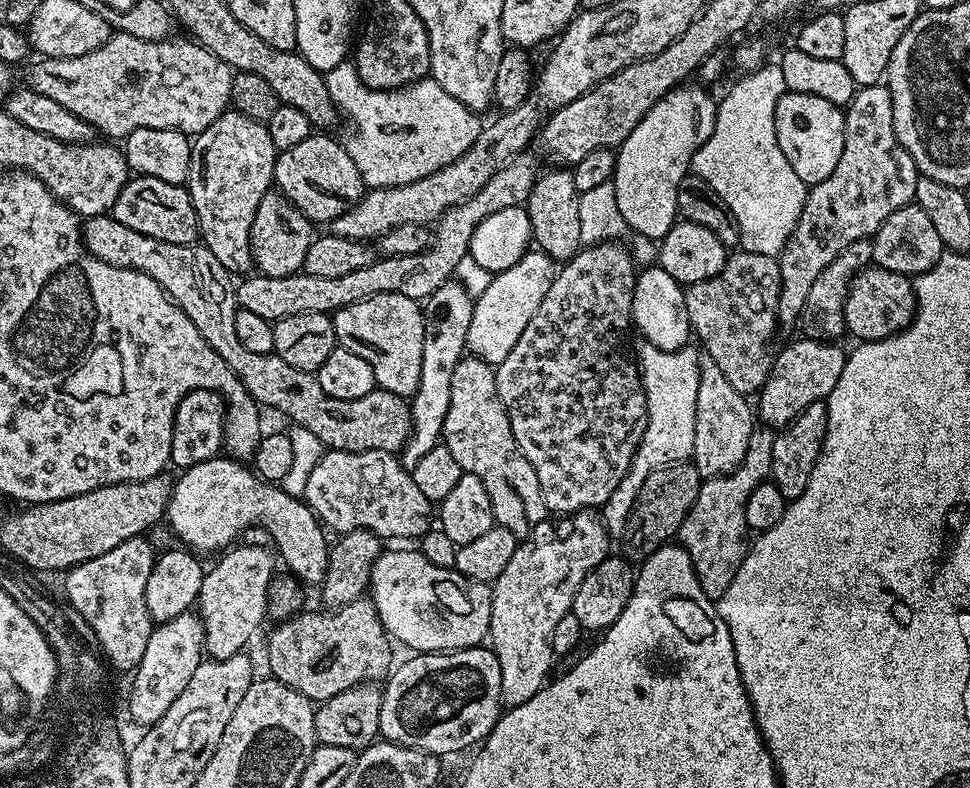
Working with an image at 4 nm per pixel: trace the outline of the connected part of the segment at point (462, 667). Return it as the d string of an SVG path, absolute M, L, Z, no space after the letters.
M477 646L474 648L458 648L455 652L426 652L423 654L409 655L409 660L404 665L397 667L389 675L386 683L383 685L381 698L381 722L380 733L385 741L389 744L401 744L414 750L429 752L431 756L447 758L455 752L464 752L468 747L479 745L486 737L491 734L492 727L500 721L502 711L502 670L496 657L496 653L488 646Z

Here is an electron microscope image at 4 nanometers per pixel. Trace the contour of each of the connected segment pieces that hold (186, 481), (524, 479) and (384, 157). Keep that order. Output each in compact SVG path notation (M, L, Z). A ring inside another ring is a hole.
M228 456L212 457L206 462L196 463L185 469L180 478L176 478L172 487L171 498L168 500L166 522L175 534L189 549L224 550L235 540L240 532L249 531L253 526L266 531L267 537L274 540L285 564L287 571L298 580L313 586L323 583L326 566L329 562L329 540L326 540L326 530L315 516L311 508L297 496L290 496L279 485L263 481L247 465Z
M465 355L458 366L454 366L450 410L446 410L442 443L454 454L462 471L482 478L482 486L486 486L486 494L490 494L492 519L499 527L523 538L546 519L538 474L534 474L534 466L520 453L514 430L510 430L510 418L502 406L502 398L498 398L496 369L477 356Z
M347 59L334 66L324 81L333 105L337 109L344 108L352 123L352 137L346 140L346 147L369 189L418 182L418 178L426 178L426 174L450 166L450 162L462 158L462 154L474 146L482 127L477 113L458 102L458 98L446 94L431 78L383 92L366 86L356 73L355 63Z

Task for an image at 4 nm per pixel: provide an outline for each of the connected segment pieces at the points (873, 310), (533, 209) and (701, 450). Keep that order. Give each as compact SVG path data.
M869 266L853 276L848 284L848 292L844 295L844 326L847 335L857 336L860 342L890 338L896 332L902 332L916 316L916 289L913 281L901 272L891 272L885 268Z
M556 166L545 174L537 175L534 186L528 195L527 210L532 227L535 247L544 252L554 262L567 262L582 247L582 225L578 218L580 194L574 186L571 171L564 166Z
M707 354L699 357L700 377L698 378L698 406L696 407L696 421L694 422L694 450L691 454L691 461L698 470L701 479L712 479L724 476L735 470L745 457L746 449L749 445L749 434L755 428L754 408L748 405L749 401L722 375L722 370L718 370L718 365L714 358Z

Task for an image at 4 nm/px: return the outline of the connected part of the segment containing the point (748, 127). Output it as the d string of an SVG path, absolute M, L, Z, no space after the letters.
M776 62L765 63L739 78L725 94L724 101L719 101L714 134L694 154L691 171L705 180L734 214L740 227L739 247L743 251L779 257L810 191L809 185L794 174L794 166L786 162L774 130L778 98L788 91L786 78L782 78Z

